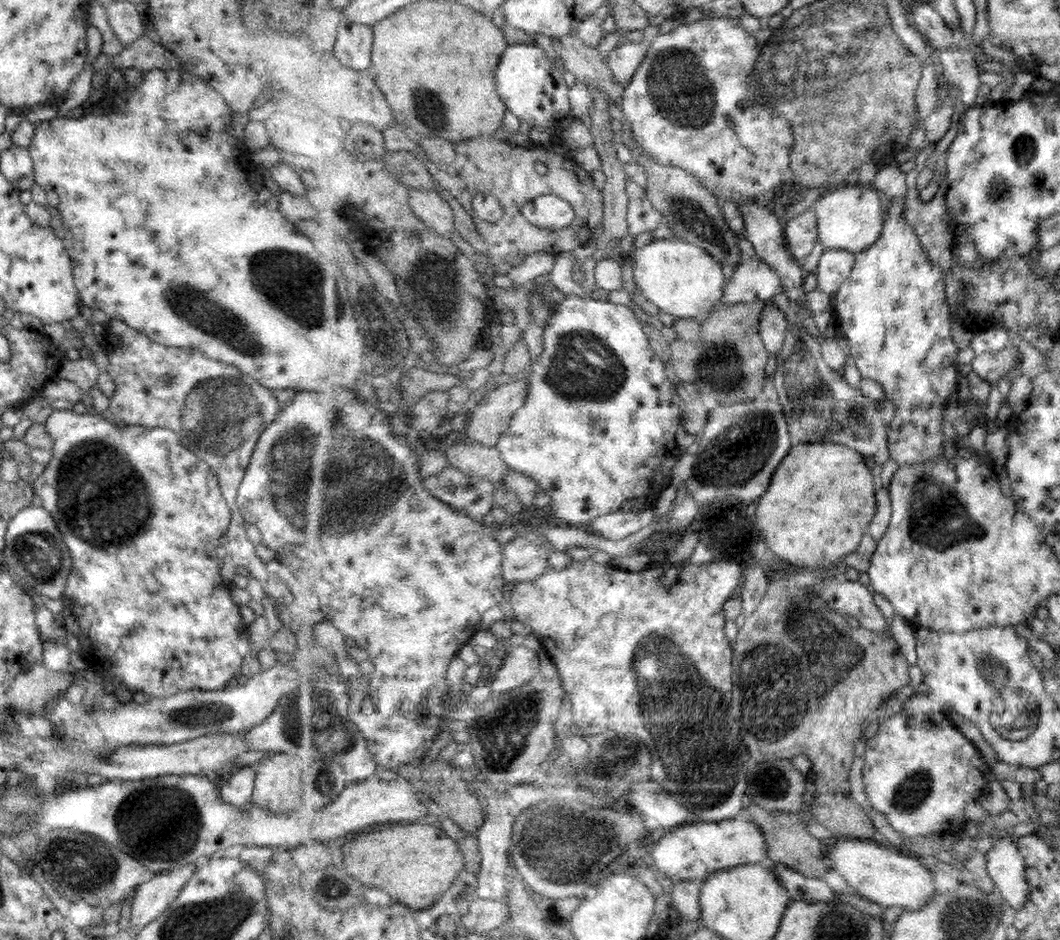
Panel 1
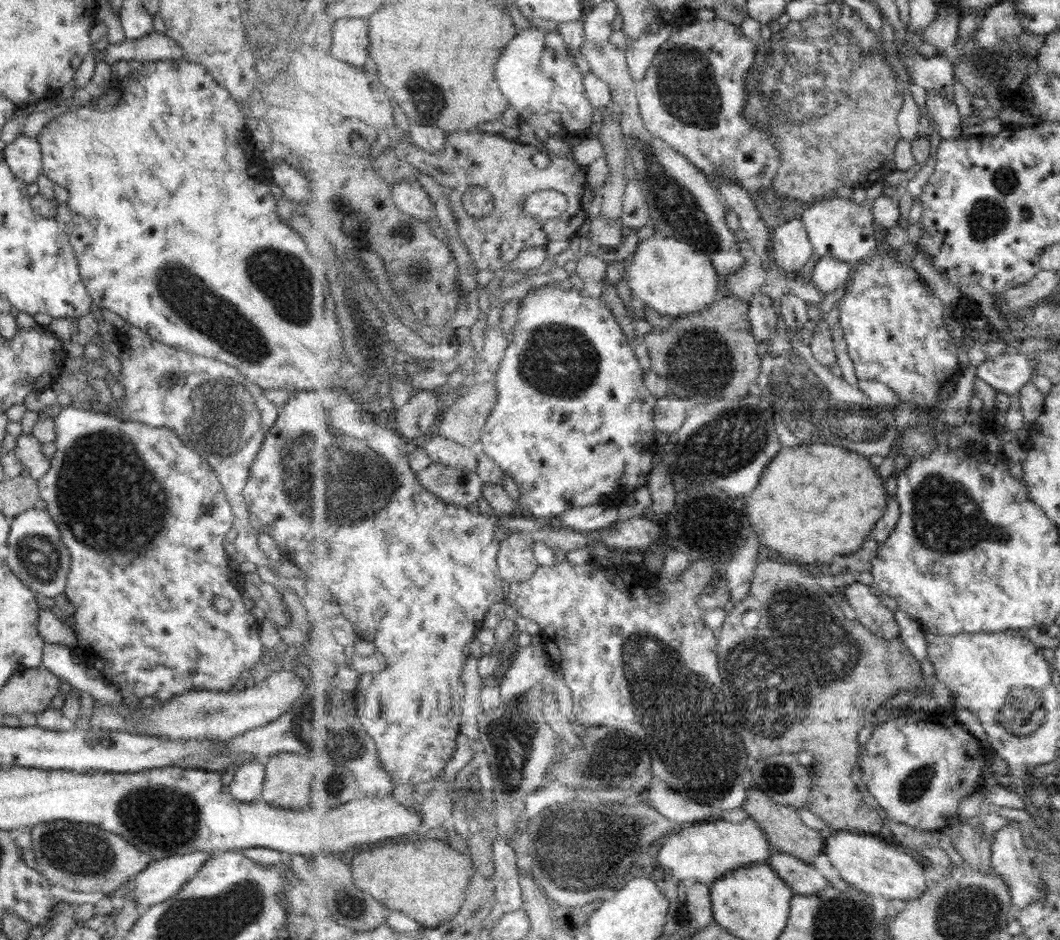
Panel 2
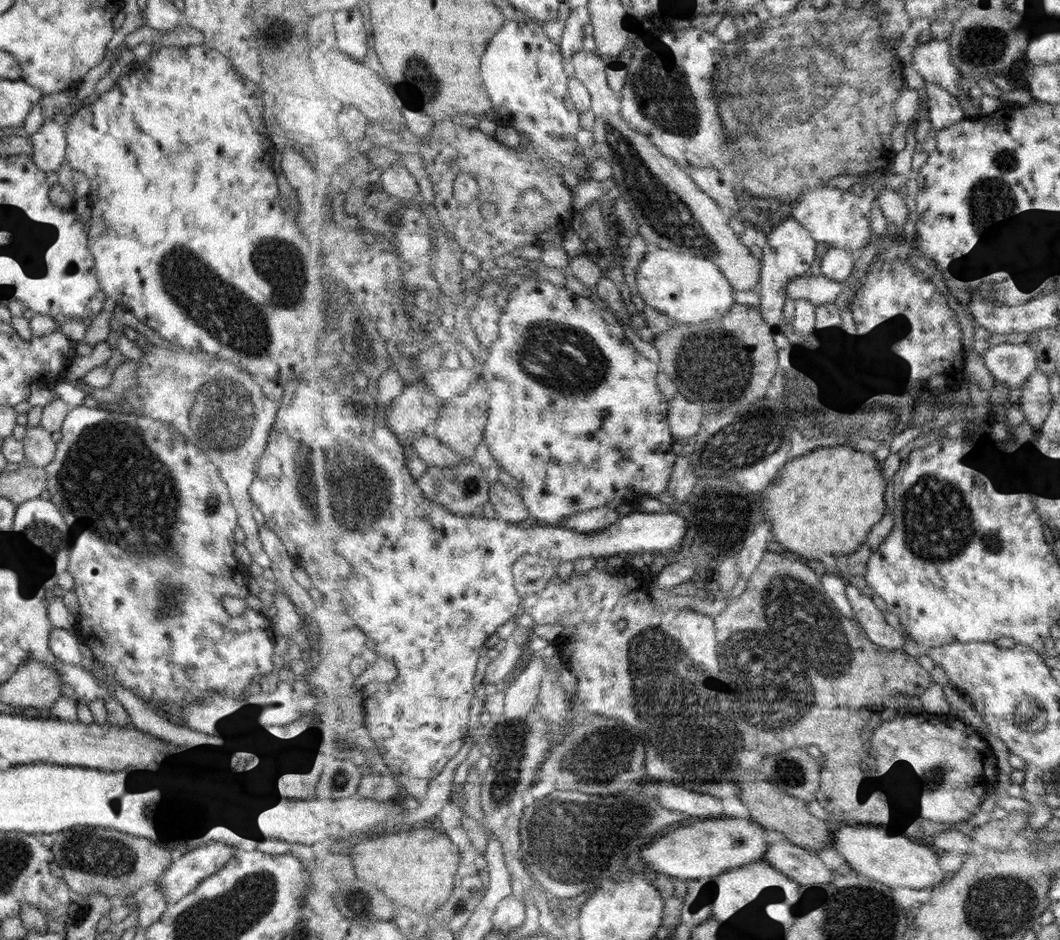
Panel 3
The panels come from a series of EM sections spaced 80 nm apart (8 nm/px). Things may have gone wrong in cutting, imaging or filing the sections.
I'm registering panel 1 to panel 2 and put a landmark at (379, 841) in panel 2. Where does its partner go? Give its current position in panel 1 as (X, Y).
(364, 827)

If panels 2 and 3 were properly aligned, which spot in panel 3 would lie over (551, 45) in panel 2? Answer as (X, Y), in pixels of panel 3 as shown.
(534, 47)

